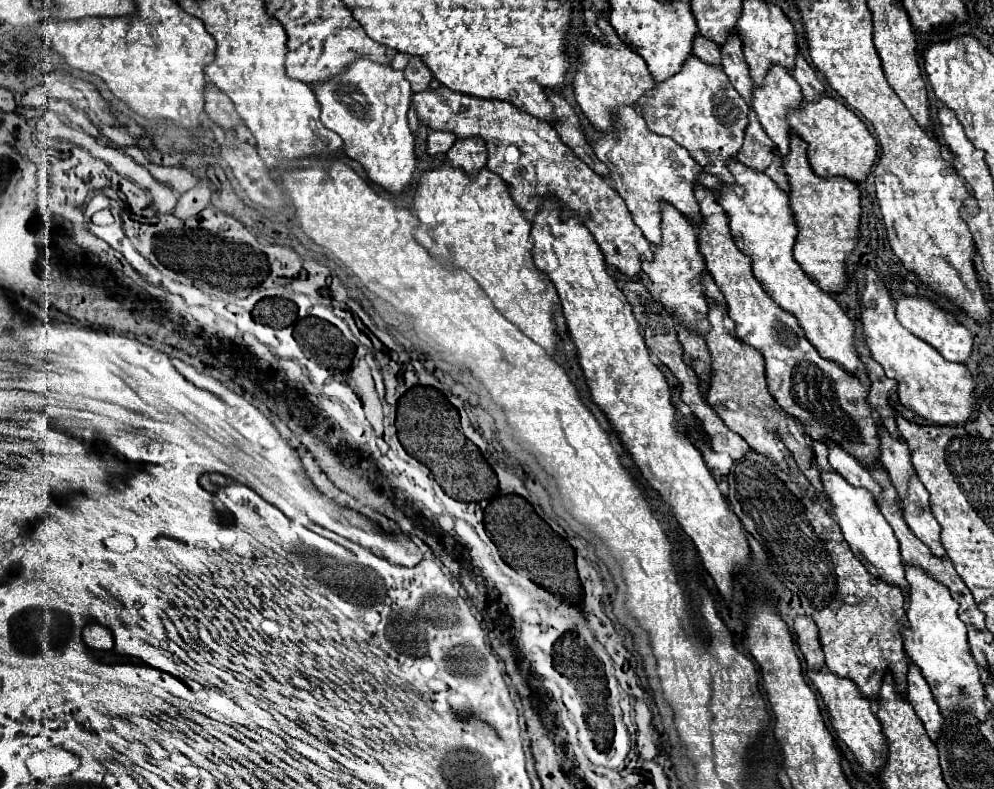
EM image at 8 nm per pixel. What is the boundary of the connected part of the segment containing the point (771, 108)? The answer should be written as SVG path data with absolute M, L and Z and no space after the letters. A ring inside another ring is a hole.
M771 64L771 68L767 70L767 76L763 78L763 84L757 86L753 84L753 94L751 94L751 108L757 116L757 120L761 122L763 130L767 132L767 136L775 142L777 150L781 156L785 156L789 152L789 122L787 122L787 112L789 108L795 108L799 104L799 100L803 98L799 84L795 82L795 78L779 68L779 64Z

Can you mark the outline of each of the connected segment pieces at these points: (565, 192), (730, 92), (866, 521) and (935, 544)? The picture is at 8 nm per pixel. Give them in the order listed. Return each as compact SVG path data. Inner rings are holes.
M445 86L413 94L413 104L417 108L417 116L433 130L451 130L457 138L485 138L489 152L487 168L497 172L511 186L511 196L517 206L523 208L527 220L533 220L539 206L529 204L529 200L555 194L573 214L579 214L585 220L585 226L595 236L609 266L619 268L627 276L635 276L641 270L641 260L651 258L651 244L635 226L619 192L613 190L603 176L579 160L545 120L535 120L535 116L519 112L515 104L507 104L505 100L479 100L477 96L451 92Z
M693 54L675 76L657 82L651 92L645 92L637 106L641 108L639 112L651 132L673 138L689 150L699 166L717 174L717 178L723 164L735 158L741 148L743 132L749 122L749 104L739 96L739 92L735 92L735 88L731 88L721 66L703 64L703 60Z
M821 470L821 482L823 482L825 494L831 502L831 514L837 520L853 554L859 556L861 560L865 560L863 564L867 566L867 570L873 576L907 590L907 580L905 580L905 570L903 570L897 538L895 538L891 526L887 524L887 520L883 518L883 514L879 512L877 502L871 496L871 492L867 492L863 488L855 488L853 484L847 484L847 480L843 480L843 476L839 476L839 472L835 472L835 470Z
M911 476L911 484L907 486L907 500L903 500L903 518L909 524L911 532L919 536L919 540L923 540L935 556L945 556L945 548L939 540L941 526L931 512L929 492L917 480L917 476Z

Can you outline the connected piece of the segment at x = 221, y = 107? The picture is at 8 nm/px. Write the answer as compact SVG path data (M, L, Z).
M207 82L203 96L205 96L205 112L217 126L233 130L239 124L239 114L235 112L235 106L231 104L231 100L227 100L227 96L223 96L223 92L219 92L219 88Z

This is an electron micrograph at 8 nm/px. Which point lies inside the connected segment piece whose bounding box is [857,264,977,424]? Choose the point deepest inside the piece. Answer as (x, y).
(937, 390)

